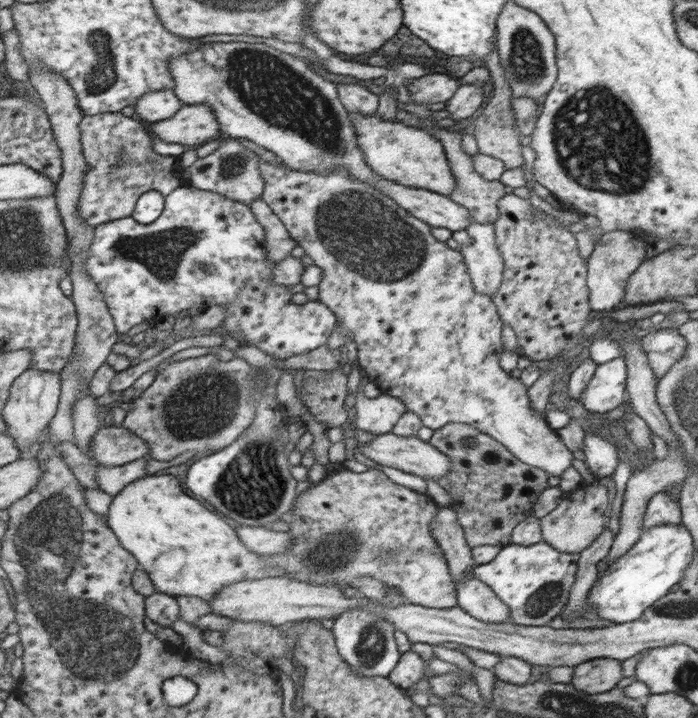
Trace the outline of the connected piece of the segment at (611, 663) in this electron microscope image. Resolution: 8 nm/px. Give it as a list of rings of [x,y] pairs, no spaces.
[[[601,658],[576,665],[568,684],[585,694],[607,692],[623,678],[620,663],[617,660]]]

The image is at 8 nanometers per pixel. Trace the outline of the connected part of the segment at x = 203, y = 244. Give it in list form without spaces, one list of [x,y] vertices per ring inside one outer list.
[[[186,184],[164,196],[163,214],[153,223],[143,224],[129,216],[96,226],[85,268],[104,292],[117,332],[121,334],[127,334],[133,326],[145,321],[159,323],[166,316],[175,317],[181,310],[198,307],[201,311],[213,304],[224,304],[225,318],[217,331],[231,334],[241,344],[244,341],[283,360],[327,343],[336,328],[336,315],[318,301],[305,306],[293,303],[289,287],[272,281],[275,264],[268,261],[263,239],[263,229],[248,205]]]

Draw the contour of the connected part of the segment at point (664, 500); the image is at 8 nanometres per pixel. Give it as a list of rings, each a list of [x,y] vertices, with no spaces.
[[[665,491],[657,492],[648,500],[648,506],[644,512],[641,534],[649,528],[660,526],[679,526],[681,522],[680,505]]]

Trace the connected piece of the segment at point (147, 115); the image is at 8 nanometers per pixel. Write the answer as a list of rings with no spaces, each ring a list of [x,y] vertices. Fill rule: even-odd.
[[[168,89],[147,93],[134,108],[141,119],[151,124],[171,119],[178,108],[183,106],[183,102],[176,98],[171,89]]]

